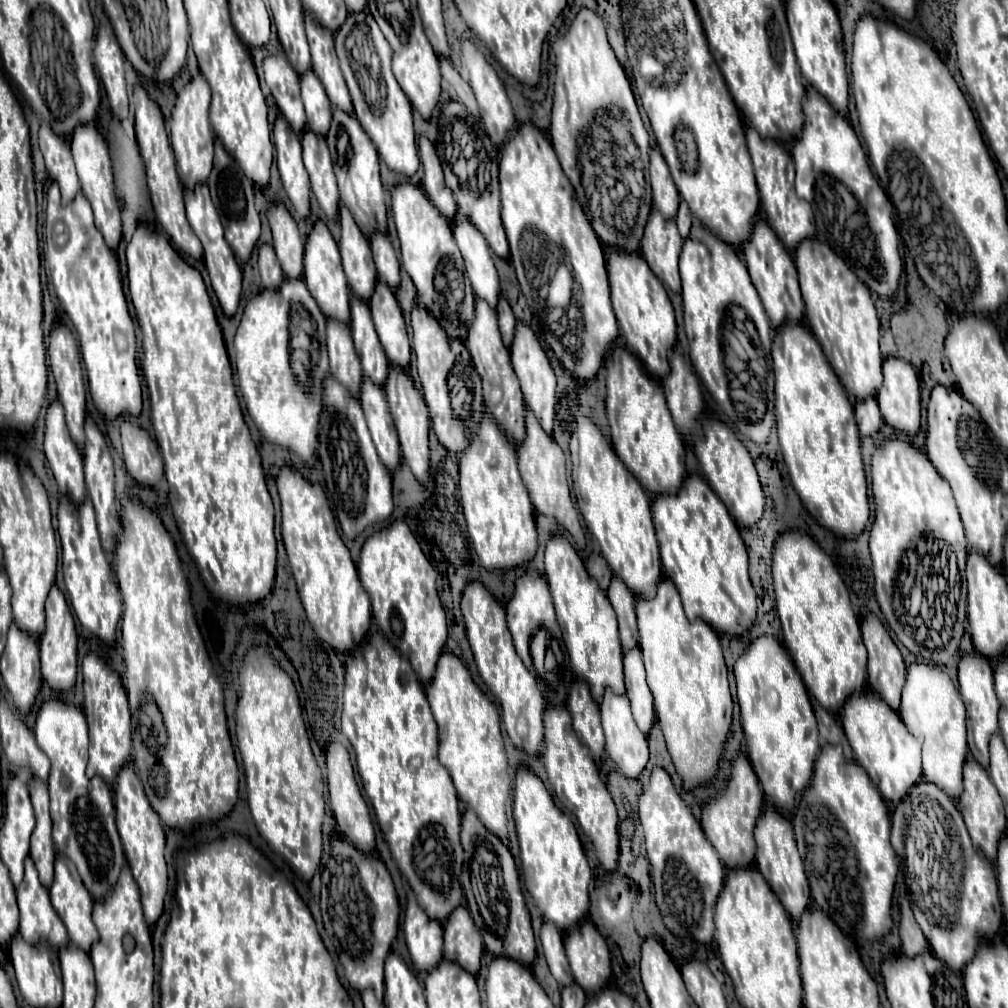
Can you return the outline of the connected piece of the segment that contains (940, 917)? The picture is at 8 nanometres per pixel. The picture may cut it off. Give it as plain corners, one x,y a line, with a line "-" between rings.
920,781
912,789
912,793
902,799
898,811
894,813
892,835
904,841
906,883
912,883
912,887
908,887
908,893
914,919
920,925
924,937
928,939
932,953
942,959
952,971
960,971
974,957
976,947
982,941
994,939
1002,927
1002,905
996,889
994,867
980,851
972,847
964,819
956,809
954,801
942,789
936,789
936,785
928,781

